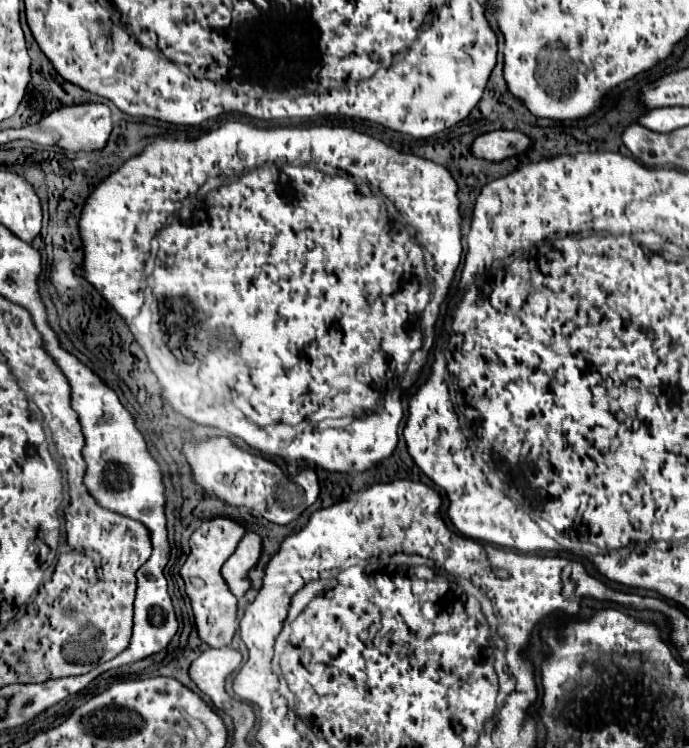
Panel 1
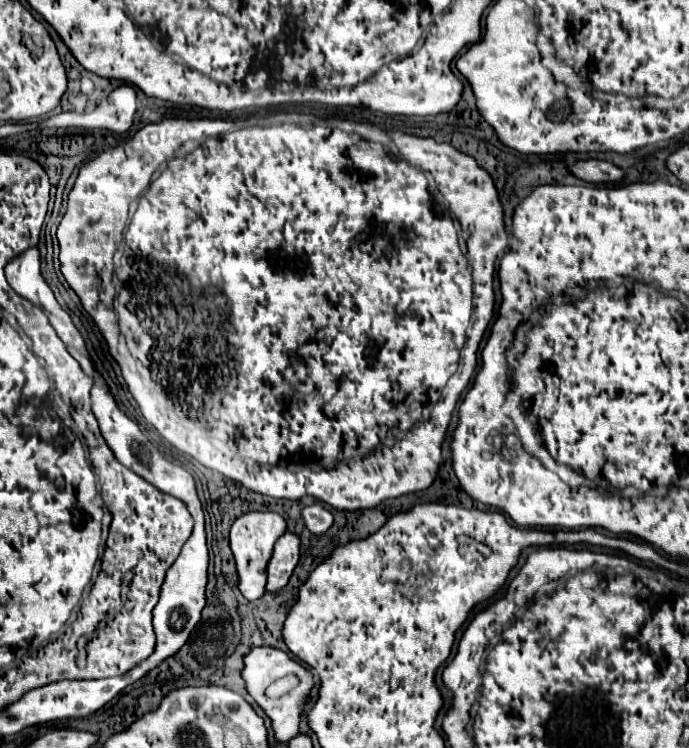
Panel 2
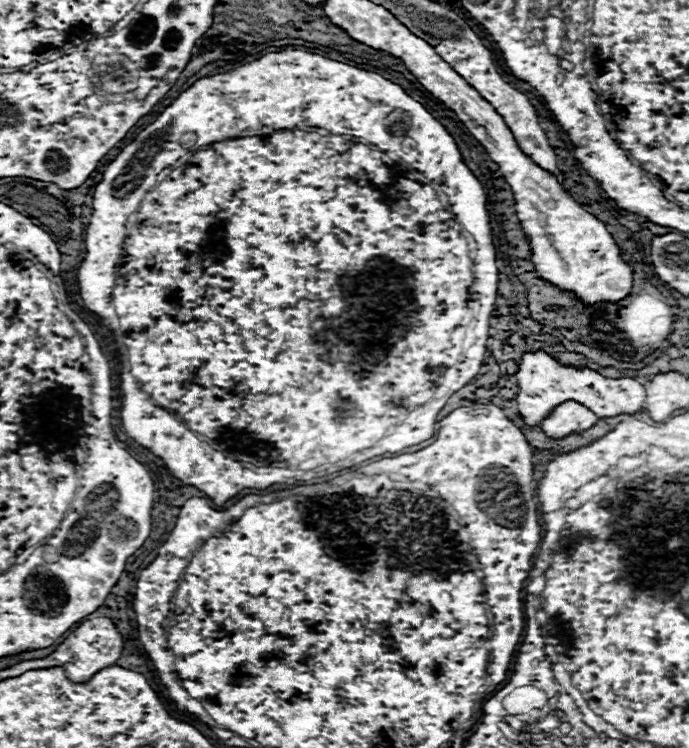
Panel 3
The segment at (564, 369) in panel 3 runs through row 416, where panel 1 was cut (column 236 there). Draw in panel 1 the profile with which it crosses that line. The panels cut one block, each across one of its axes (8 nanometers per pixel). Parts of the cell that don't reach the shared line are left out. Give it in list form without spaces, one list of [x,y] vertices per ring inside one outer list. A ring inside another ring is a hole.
[[[212,518],[206,520],[192,536],[190,536],[190,554],[180,568],[180,576],[186,584],[186,594],[192,604],[194,624],[202,642],[210,648],[224,648],[232,642],[236,632],[236,596],[228,590],[220,568],[228,560],[228,556],[236,550],[240,538],[244,536],[244,526],[230,518]]]

